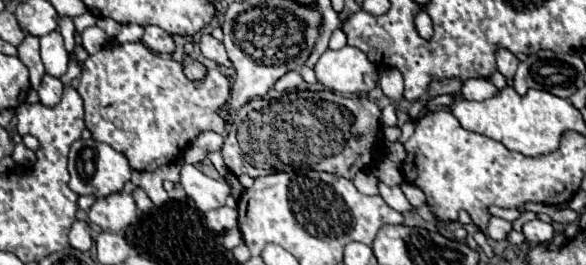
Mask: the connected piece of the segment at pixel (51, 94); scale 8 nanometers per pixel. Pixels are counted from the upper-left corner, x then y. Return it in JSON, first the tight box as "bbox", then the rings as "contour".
{"bbox":[38,75,64,107],"contour":[[[44,75],[42,85],[40,85],[40,89],[38,89],[40,103],[46,105],[46,107],[58,105],[58,103],[60,103],[60,97],[62,97],[62,89],[64,89],[64,87],[62,87],[60,79],[50,77],[50,75]]]}

